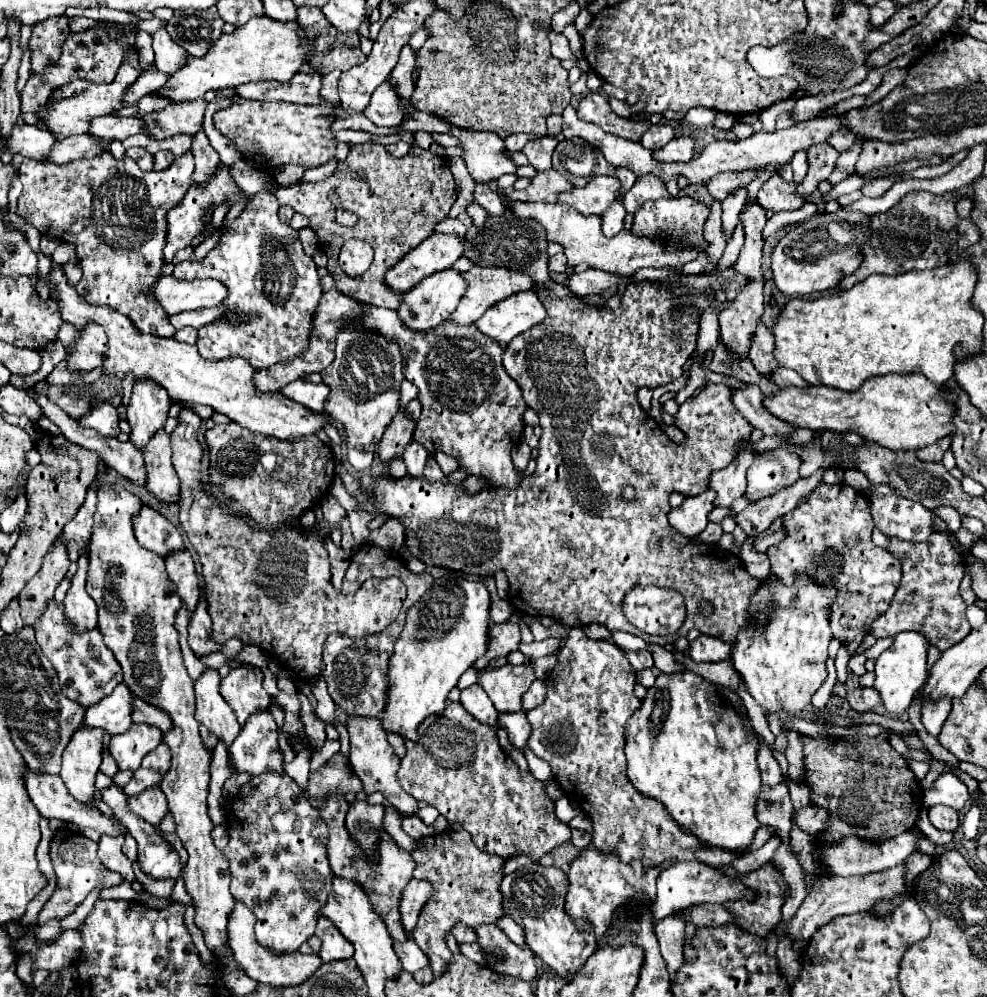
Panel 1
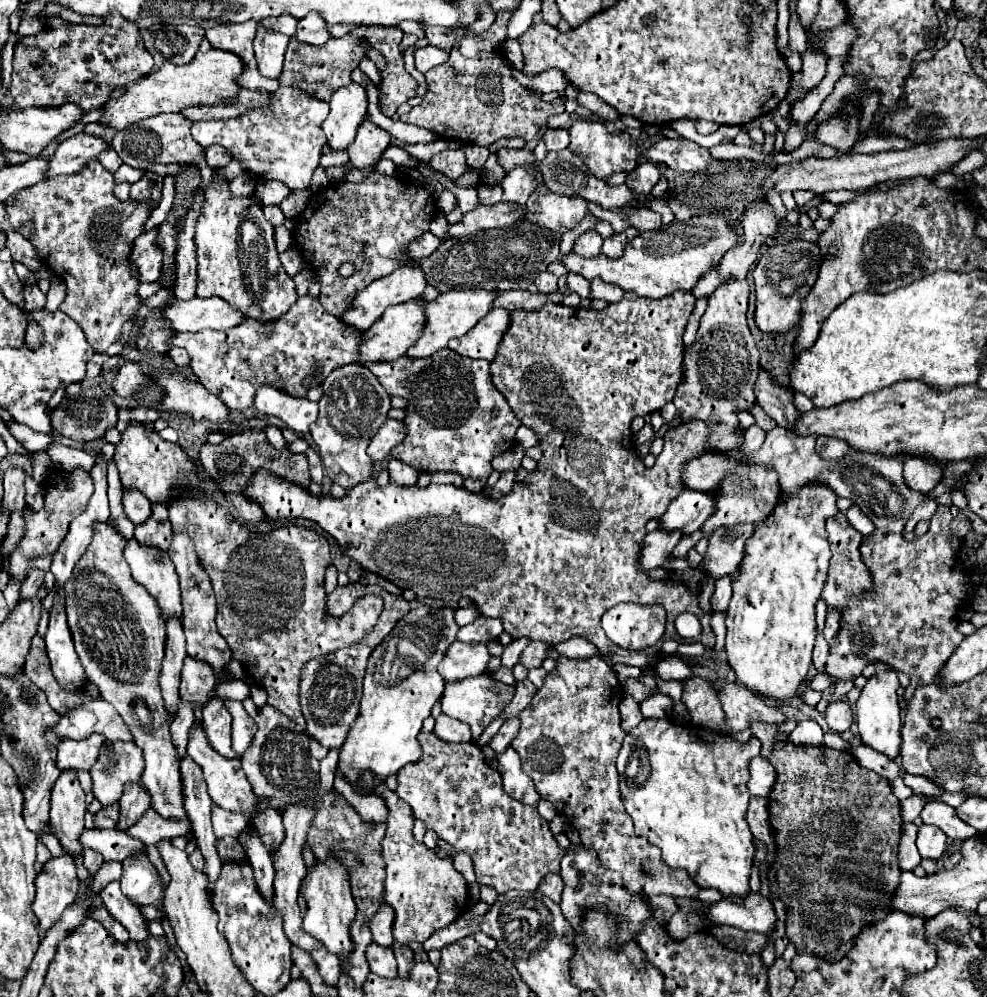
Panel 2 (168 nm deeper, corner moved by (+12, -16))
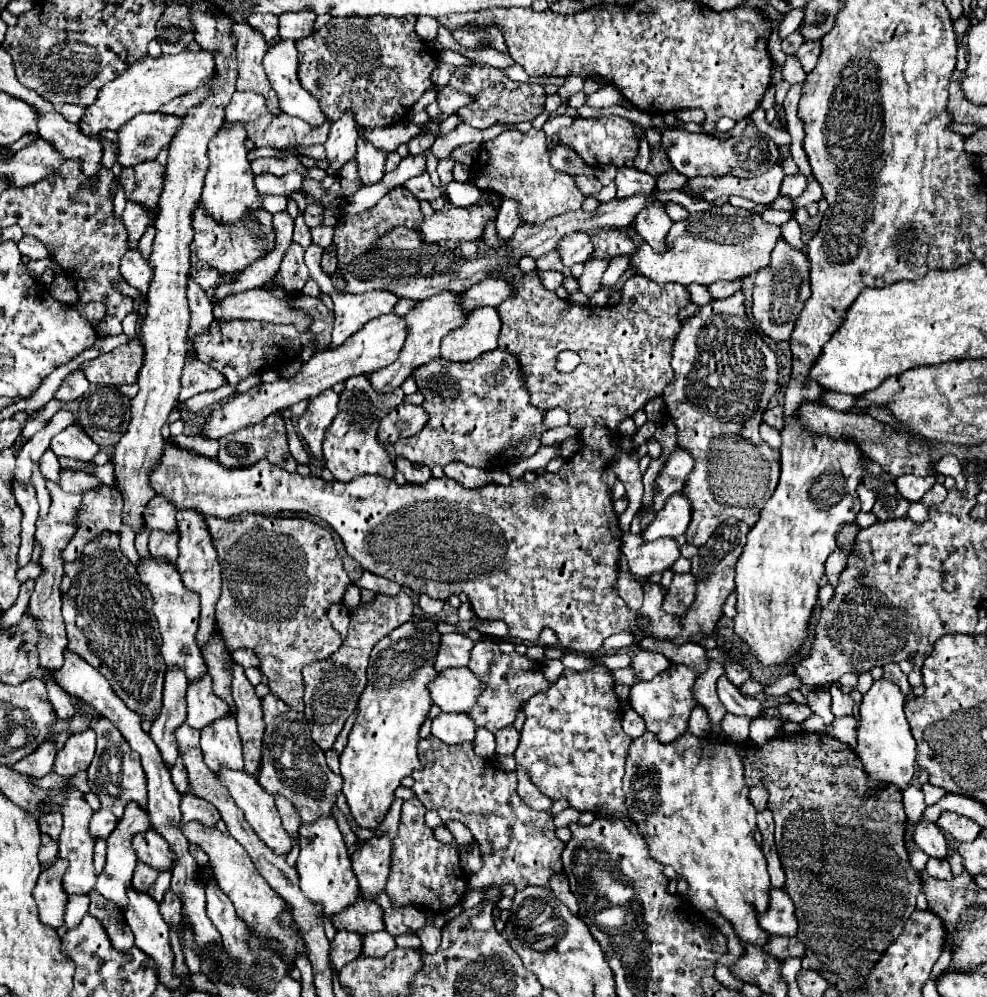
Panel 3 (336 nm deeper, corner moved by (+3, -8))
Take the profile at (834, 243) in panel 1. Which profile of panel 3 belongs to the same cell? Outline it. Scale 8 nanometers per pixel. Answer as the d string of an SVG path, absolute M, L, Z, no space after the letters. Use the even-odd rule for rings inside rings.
M779 240L775 250L771 252L771 266L763 268L753 286L753 318L757 322L757 328L761 334L785 342L789 340L795 320L799 312L803 310L805 300L809 298L809 260L803 252L797 252L793 246L789 246L785 240Z

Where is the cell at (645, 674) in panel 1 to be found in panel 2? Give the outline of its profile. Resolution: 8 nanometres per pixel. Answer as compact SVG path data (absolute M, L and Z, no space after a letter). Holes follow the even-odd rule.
M654 694L654 696L648 696L642 704L640 704L640 710L644 716L656 716L656 718L662 718L670 712L672 708L672 698L670 696L664 696L664 694Z

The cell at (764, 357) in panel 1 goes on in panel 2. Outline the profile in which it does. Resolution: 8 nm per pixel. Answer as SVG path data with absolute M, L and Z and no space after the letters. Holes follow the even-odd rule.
M760 368L758 372L758 380L754 384L754 394L756 394L756 404L778 422L778 426L782 428L794 428L796 418L800 416L800 412L796 410L796 406L792 404L792 392L784 386L780 386L770 372L766 372L764 368Z

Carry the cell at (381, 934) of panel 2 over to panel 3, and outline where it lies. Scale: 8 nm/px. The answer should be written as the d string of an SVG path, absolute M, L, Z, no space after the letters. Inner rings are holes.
M361 898L355 900L355 904L349 904L343 912L331 916L331 924L335 926L335 930L343 930L337 926L353 926L353 928L345 928L345 930L351 930L357 934L385 930L381 908L373 902L363 902Z

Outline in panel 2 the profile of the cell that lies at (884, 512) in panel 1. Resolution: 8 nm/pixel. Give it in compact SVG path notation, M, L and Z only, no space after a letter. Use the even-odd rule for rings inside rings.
M931 499L928 500L928 502L924 502L924 504L920 504L920 506L916 508L916 514L912 514L908 522L906 522L906 528L904 528L904 532L902 532L902 534L912 532L912 530L914 530L914 526L916 526L916 524L920 521L929 522L937 507L937 503Z

